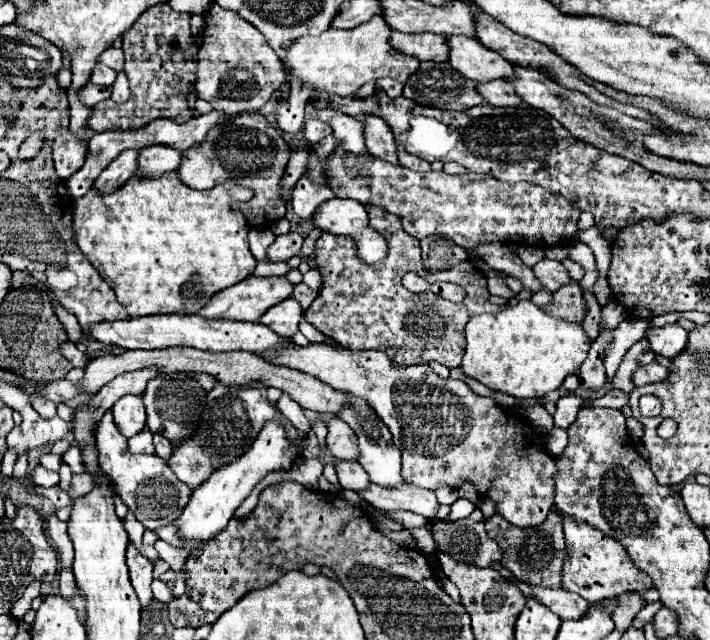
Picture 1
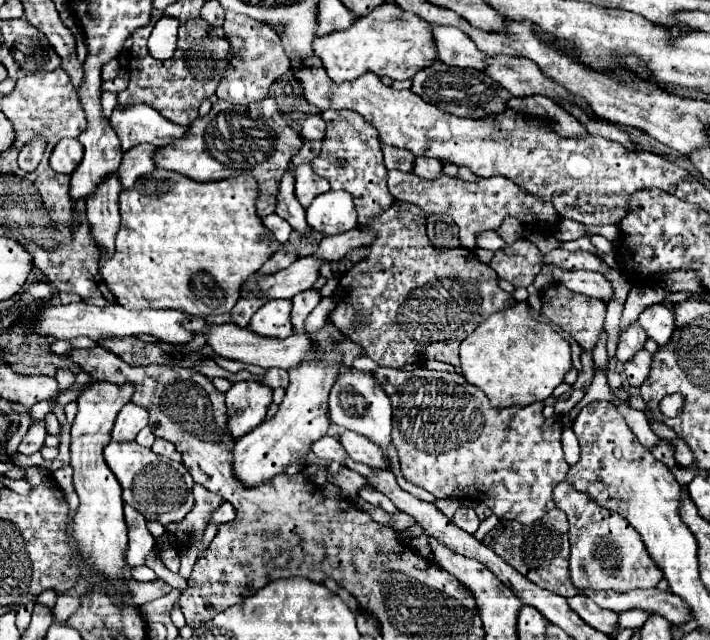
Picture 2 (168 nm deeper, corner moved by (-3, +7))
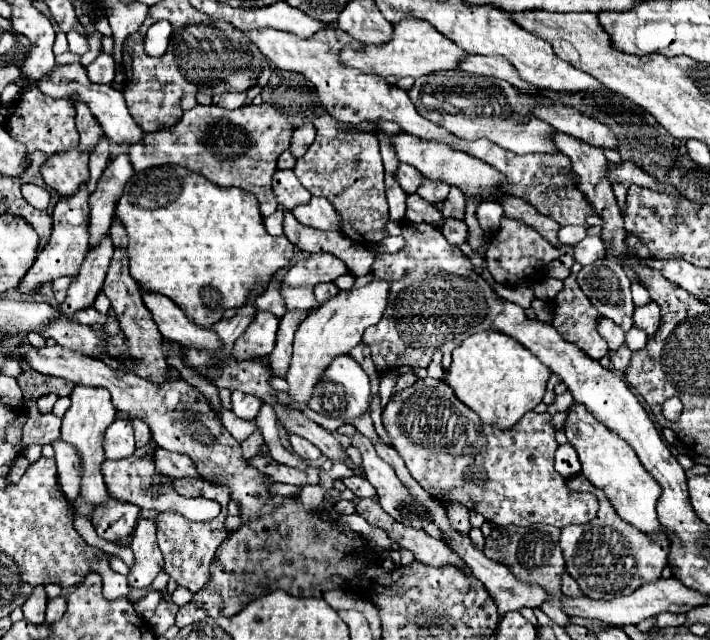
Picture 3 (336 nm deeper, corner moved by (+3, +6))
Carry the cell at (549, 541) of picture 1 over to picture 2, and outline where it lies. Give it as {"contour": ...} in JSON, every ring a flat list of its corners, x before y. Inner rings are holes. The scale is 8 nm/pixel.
{"contour":[[552,509,546,517,540,521,534,521,532,525,522,525,518,521,500,521,482,541,488,545,496,555,504,557,516,571,524,573,532,583,540,585,542,589,548,589,562,597,572,597,578,593,578,589,570,581,568,571,568,519,566,513,560,509]]}

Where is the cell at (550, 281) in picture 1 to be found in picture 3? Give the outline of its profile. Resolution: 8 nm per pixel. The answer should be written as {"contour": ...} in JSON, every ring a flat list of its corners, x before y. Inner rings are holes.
{"contour":[[608,258,588,264,578,274,582,292,590,298,600,316,610,318,624,332,634,326,634,302,630,296,630,278,624,268]]}

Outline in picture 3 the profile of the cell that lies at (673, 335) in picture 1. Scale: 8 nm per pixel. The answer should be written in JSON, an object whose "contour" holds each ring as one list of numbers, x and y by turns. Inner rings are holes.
{"contour":[[650,302,646,306,636,308,634,326,644,330,648,336,652,336,658,330,658,326,660,326,660,308,658,308,658,304]]}

